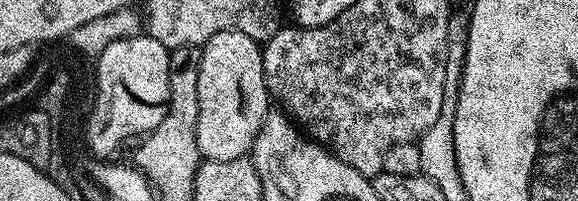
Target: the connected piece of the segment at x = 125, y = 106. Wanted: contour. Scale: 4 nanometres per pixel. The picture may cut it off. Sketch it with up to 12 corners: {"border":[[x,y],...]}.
{"border":[[112,42],[91,144],[114,157],[165,118],[170,51]]}

